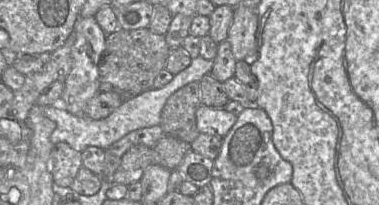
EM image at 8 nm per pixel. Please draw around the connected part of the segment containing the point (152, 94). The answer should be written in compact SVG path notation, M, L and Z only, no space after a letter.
M201 56L194 58L192 59L191 64L185 70L176 74L173 77L173 79L164 87L160 89L152 88L135 97L123 100L122 103L115 110L113 110L107 117L102 118L102 119L91 119L85 115L74 115L68 112L61 104L55 104L55 105L49 105L49 106L43 107L43 114L49 119L51 119L52 121L54 121L56 124L56 127L50 136L50 140L53 145L59 142L66 142L73 149L79 152L82 152L83 150L85 150L87 147L90 147L90 146L95 146L103 150L106 150L114 142L118 141L129 132L142 129L142 128L160 125L161 112L168 98L174 92L176 92L178 89L182 88L183 86L191 82L200 82L201 79L205 75L211 74L213 65L214 65L214 62L212 60L204 59Z

